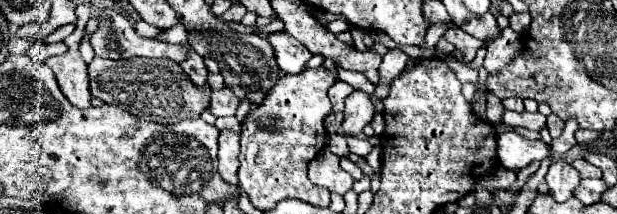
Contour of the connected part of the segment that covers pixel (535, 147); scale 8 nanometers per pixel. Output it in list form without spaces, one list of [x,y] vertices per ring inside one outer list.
[[[515,130],[499,132],[499,160],[507,170],[521,170],[533,160],[543,160],[547,156],[545,144],[541,140],[529,140]]]

